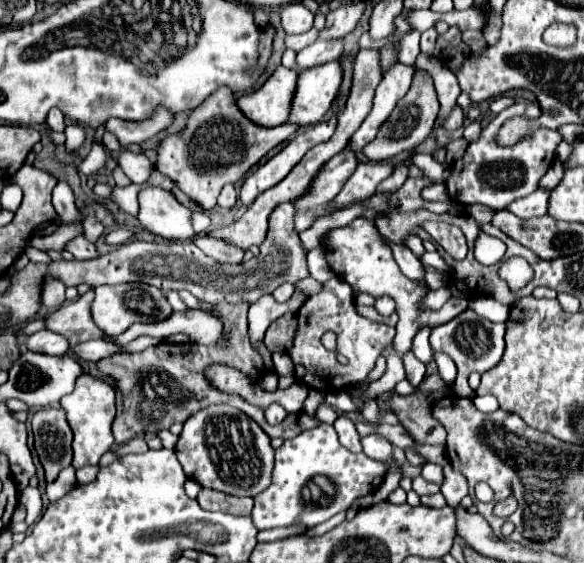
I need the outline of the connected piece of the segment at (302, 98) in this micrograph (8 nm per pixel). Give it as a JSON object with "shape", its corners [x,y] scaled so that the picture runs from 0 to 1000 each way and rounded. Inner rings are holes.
{"shape":[[[579,108],[517,126],[507,144],[493,218],[510,226],[531,226],[545,218],[565,194],[582,144],[586,123]]]}

